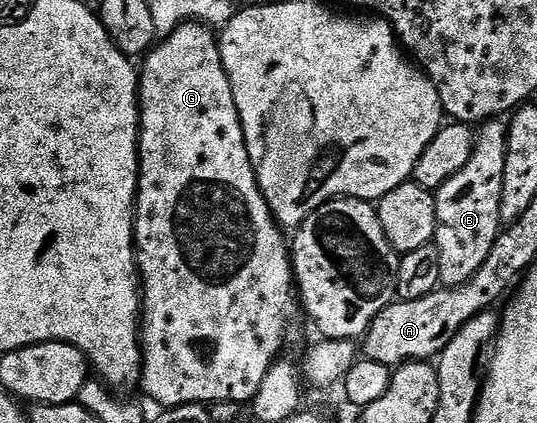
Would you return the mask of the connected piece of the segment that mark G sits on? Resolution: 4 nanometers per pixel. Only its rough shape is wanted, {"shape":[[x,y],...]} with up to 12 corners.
{"shape":[[217,34],[143,58],[142,390],[251,402],[298,313]]}

